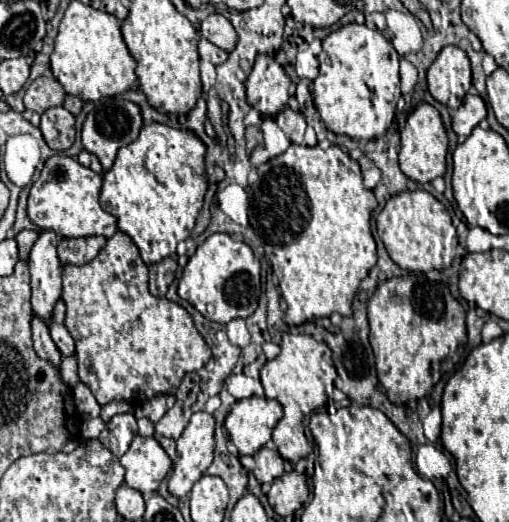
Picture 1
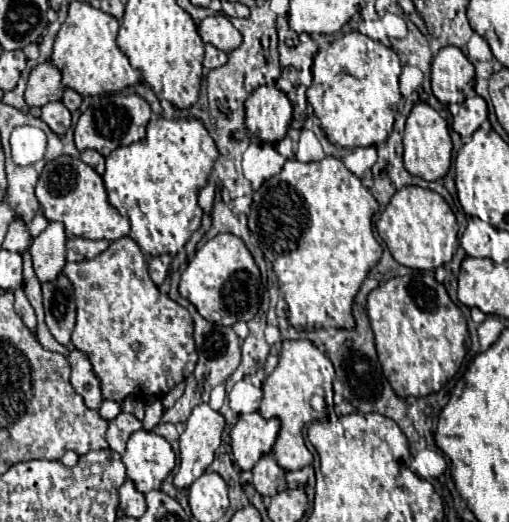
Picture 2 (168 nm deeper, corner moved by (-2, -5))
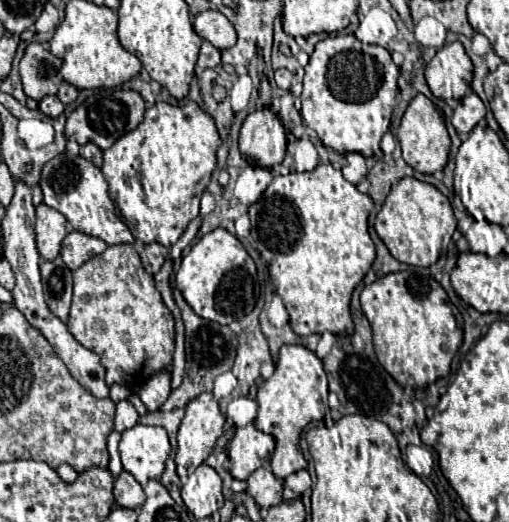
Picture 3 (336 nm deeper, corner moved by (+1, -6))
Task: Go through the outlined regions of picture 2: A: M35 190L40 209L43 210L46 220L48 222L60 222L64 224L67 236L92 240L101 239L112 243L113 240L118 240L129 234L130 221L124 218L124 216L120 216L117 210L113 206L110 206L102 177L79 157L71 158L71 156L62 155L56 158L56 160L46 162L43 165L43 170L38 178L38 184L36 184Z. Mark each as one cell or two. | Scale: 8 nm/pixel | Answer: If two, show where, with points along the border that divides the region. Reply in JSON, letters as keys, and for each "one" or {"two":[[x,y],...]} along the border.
{"A":"one"}

